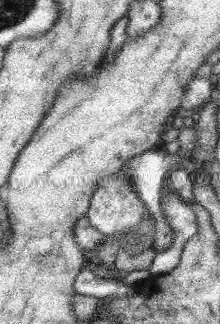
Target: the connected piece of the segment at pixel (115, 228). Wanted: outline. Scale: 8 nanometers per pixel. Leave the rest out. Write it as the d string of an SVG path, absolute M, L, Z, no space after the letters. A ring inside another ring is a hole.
M119 171L99 180L89 200L87 212L83 216L91 227L104 236L115 236L115 234L125 236L131 232L131 228L137 228L141 220L152 220L149 211L138 198L135 188L130 184L130 179Z

